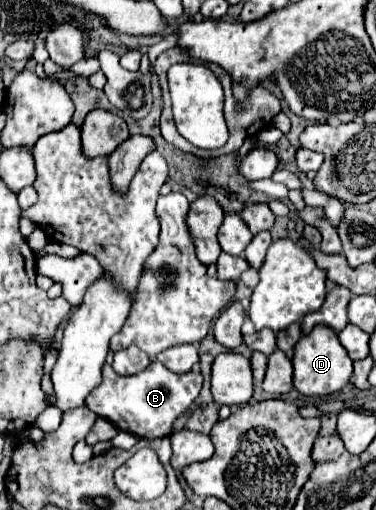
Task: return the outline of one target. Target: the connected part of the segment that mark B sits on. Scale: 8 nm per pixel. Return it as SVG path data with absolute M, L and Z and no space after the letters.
M151 361L141 373L119 377L111 365L103 367L103 383L93 389L85 401L85 405L97 413L99 417L111 421L117 429L129 431L147 441L163 439L171 435L173 423L181 417L197 399L203 385L203 375L199 371L189 373L173 373L163 363Z

